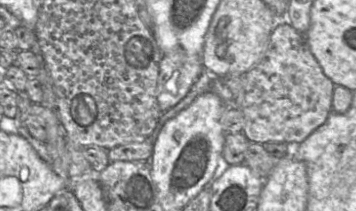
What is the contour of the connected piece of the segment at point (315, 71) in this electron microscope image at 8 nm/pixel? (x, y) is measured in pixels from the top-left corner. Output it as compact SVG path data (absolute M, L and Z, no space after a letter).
M289 23L277 24L263 57L243 75L242 133L250 142L299 145L327 121L335 86L313 56L305 35Z

